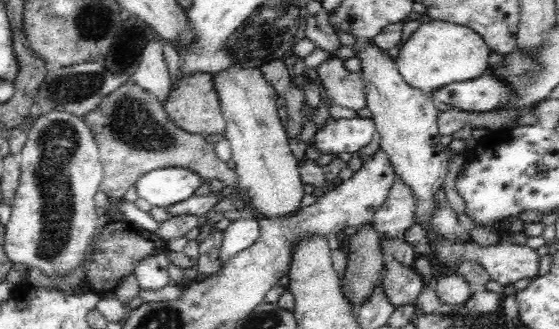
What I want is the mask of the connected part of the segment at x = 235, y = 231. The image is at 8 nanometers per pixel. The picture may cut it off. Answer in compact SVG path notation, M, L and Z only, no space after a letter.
M240 218L231 222L223 230L223 241L220 247L220 257L223 263L234 258L238 253L254 246L257 242L260 225L256 219Z

